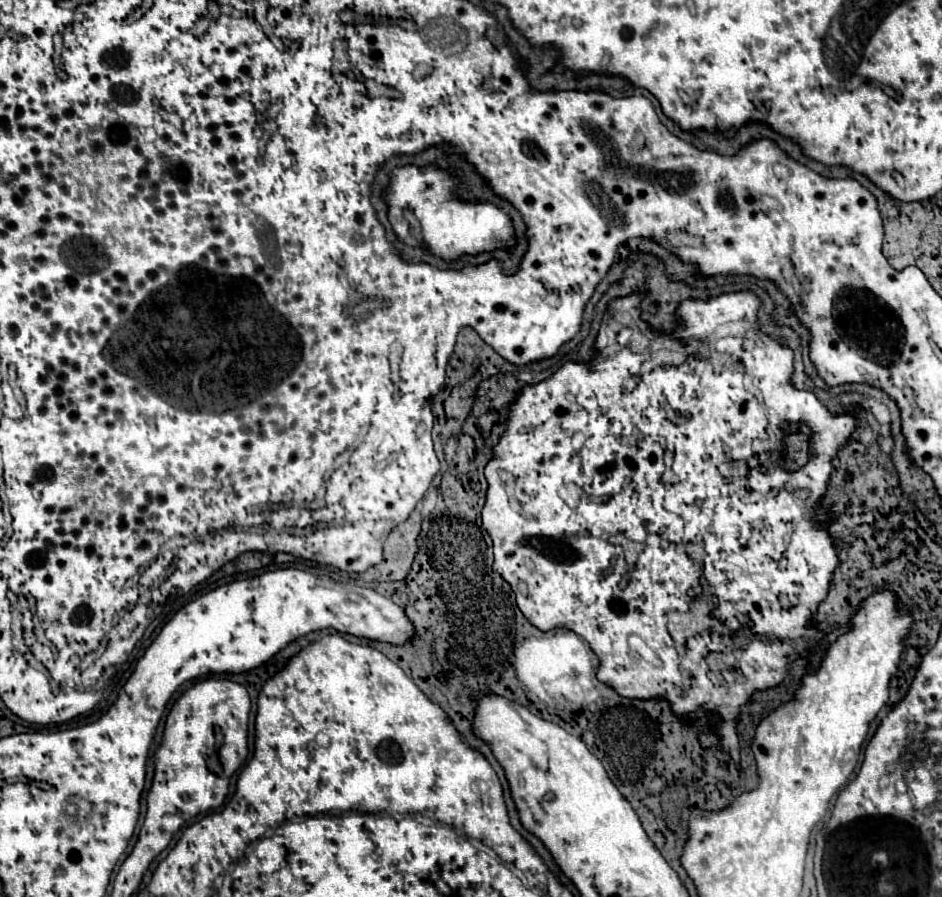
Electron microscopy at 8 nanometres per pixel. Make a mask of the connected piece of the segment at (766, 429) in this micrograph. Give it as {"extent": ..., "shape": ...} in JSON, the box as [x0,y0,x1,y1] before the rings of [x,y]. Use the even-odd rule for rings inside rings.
{"extent":[482,292,856,762],"shape":[[[734,292],[734,294],[722,294],[722,296],[718,296],[718,298],[712,298],[712,300],[708,300],[708,302],[702,302],[702,300],[686,300],[686,302],[682,302],[682,304],[680,304],[680,308],[678,308],[678,316],[680,316],[680,320],[682,320],[682,326],[680,326],[680,328],[676,328],[676,330],[674,330],[674,336],[668,336],[668,338],[664,338],[664,336],[656,336],[656,334],[654,334],[654,332],[652,332],[652,330],[650,330],[650,328],[648,328],[648,324],[646,324],[646,322],[642,322],[642,320],[640,320],[640,310],[638,310],[638,304],[640,304],[640,300],[642,300],[642,294],[632,294],[632,296],[628,296],[628,298],[626,298],[626,306],[624,306],[624,308],[626,308],[626,310],[624,310],[624,314],[626,314],[626,318],[624,318],[624,316],[622,316],[622,318],[620,318],[620,316],[618,316],[618,314],[616,314],[616,312],[612,312],[612,310],[610,310],[610,312],[608,312],[608,314],[604,314],[604,322],[602,322],[602,326],[600,326],[600,332],[598,332],[598,338],[596,338],[596,360],[594,360],[594,362],[592,362],[592,366],[590,366],[590,368],[588,368],[588,366],[582,366],[582,364],[572,364],[572,362],[568,362],[568,364],[564,364],[564,366],[562,366],[562,368],[560,368],[560,370],[558,370],[558,372],[556,372],[556,374],[554,374],[554,376],[552,376],[552,378],[548,378],[548,380],[546,380],[546,382],[540,382],[540,384],[532,384],[532,386],[524,386],[524,388],[522,388],[522,392],[520,392],[520,394],[518,394],[518,400],[516,400],[516,402],[514,402],[514,404],[512,404],[512,406],[510,406],[510,418],[508,418],[508,430],[506,430],[506,432],[504,432],[504,434],[502,434],[502,438],[500,438],[500,442],[498,442],[498,446],[496,446],[496,448],[494,448],[494,458],[492,458],[492,460],[490,460],[490,462],[488,462],[488,466],[486,466],[486,468],[484,468],[484,474],[486,474],[486,480],[488,480],[488,494],[486,494],[486,504],[484,504],[484,510],[482,510],[482,526],[484,526],[484,528],[486,528],[486,530],[488,530],[488,532],[490,532],[490,536],[492,536],[492,540],[494,540],[494,556],[496,556],[496,560],[494,560],[494,564],[492,564],[492,568],[494,568],[494,570],[496,570],[496,572],[500,572],[500,574],[502,574],[502,578],[506,578],[506,582],[510,582],[510,586],[512,586],[512,590],[514,590],[514,594],[516,594],[516,602],[518,602],[518,608],[520,608],[520,610],[522,610],[522,612],[524,612],[524,616],[526,616],[526,618],[528,618],[528,620],[530,620],[530,622],[532,622],[532,624],[534,624],[534,626],[536,626],[536,628],[540,628],[540,630],[550,630],[550,628],[556,628],[556,626],[566,626],[566,628],[570,628],[570,630],[572,630],[572,632],[576,632],[576,634],[580,634],[580,636],[582,636],[582,638],[584,638],[584,640],[586,640],[586,642],[590,642],[590,646],[592,646],[592,650],[594,650],[594,652],[596,652],[596,654],[598,654],[598,658],[600,658],[600,668],[598,668],[598,678],[600,678],[600,680],[602,680],[602,682],[604,682],[604,684],[610,684],[610,686],[612,686],[612,688],[614,688],[614,690],[618,690],[618,694],[622,694],[622,696],[632,696],[632,698],[666,698],[666,700],[668,700],[668,702],[674,702],[674,710],[678,710],[678,714],[688,714],[688,712],[690,712],[690,718],[694,718],[694,724],[696,724],[696,726],[698,726],[698,728],[704,728],[704,724],[706,724],[706,712],[710,712],[710,710],[712,710],[712,712],[716,712],[716,714],[718,714],[718,716],[720,716],[720,724],[718,724],[718,726],[716,726],[716,728],[718,728],[718,730],[720,730],[720,732],[722,732],[722,746],[724,746],[724,750],[726,750],[726,752],[730,752],[730,756],[732,756],[732,758],[734,758],[734,760],[736,760],[736,762],[738,762],[738,758],[740,758],[740,754],[738,754],[738,748],[740,748],[740,746],[738,746],[738,734],[736,734],[736,720],[738,720],[738,710],[740,710],[740,706],[742,706],[742,704],[746,704],[746,702],[748,702],[748,698],[750,698],[750,696],[752,696],[752,692],[754,692],[754,690],[764,690],[764,688],[770,688],[770,686],[776,686],[776,684],[780,684],[780,682],[782,682],[782,680],[784,680],[784,674],[786,674],[786,668],[788,668],[788,664],[790,664],[790,662],[792,662],[792,660],[794,660],[794,658],[798,658],[798,656],[800,656],[800,654],[802,654],[802,650],[804,650],[804,648],[812,648],[812,646],[814,646],[814,644],[816,644],[816,642],[818,642],[818,638],[822,638],[822,634],[820,634],[820,632],[818,632],[818,630],[816,630],[816,628],[806,628],[806,624],[808,624],[808,618],[810,618],[810,616],[812,616],[812,614],[814,614],[814,610],[816,610],[816,608],[818,608],[818,604],[820,604],[820,602],[822,602],[822,598],[826,598],[826,590],[828,590],[828,582],[830,582],[830,578],[832,578],[832,572],[834,572],[834,568],[836,568],[836,566],[838,566],[838,558],[836,558],[836,550],[834,550],[834,546],[832,546],[832,540],[830,540],[830,536],[828,536],[828,532],[826,532],[826,530],[824,530],[824,528],[822,528],[822,526],[820,526],[820,524],[814,524],[814,522],[812,522],[812,520],[810,520],[810,514],[812,514],[812,508],[814,508],[814,504],[816,504],[816,502],[818,502],[818,500],[820,500],[820,498],[822,498],[822,494],[824,494],[824,492],[826,492],[826,482],[828,482],[828,478],[830,478],[830,470],[832,470],[832,466],[830,466],[830,460],[832,460],[832,456],[834,456],[834,454],[836,454],[836,452],[838,452],[838,450],[840,450],[840,446],[844,446],[844,444],[846,444],[846,442],[848,442],[848,436],[850,436],[850,432],[852,432],[852,430],[854,430],[854,426],[856,426],[856,418],[854,418],[854,416],[848,416],[848,414],[846,414],[846,416],[832,416],[832,414],[830,414],[830,412],[828,412],[828,410],[826,410],[826,408],[824,408],[824,406],[822,406],[822,404],[820,404],[820,402],[818,402],[818,400],[816,400],[816,396],[814,396],[814,394],[812,394],[812,392],[800,392],[800,390],[796,390],[796,388],[794,388],[794,386],[792,386],[792,384],[790,384],[790,378],[788,378],[788,376],[790,376],[790,374],[792,374],[792,350],[788,350],[788,348],[784,348],[784,346],[780,346],[780,344],[778,344],[778,342],[774,342],[774,340],[770,340],[770,338],[768,338],[768,336],[764,336],[764,334],[762,334],[762,332],[758,332],[758,322],[756,322],[756,312],[758,312],[758,304],[760,304],[760,302],[758,302],[758,300],[756,300],[756,296],[752,296],[752,294],[750,294],[750,292]],[[782,418],[788,418],[788,420],[792,420],[792,430],[796,430],[796,424],[798,424],[798,422],[804,422],[804,424],[806,424],[806,426],[808,426],[808,428],[810,428],[810,430],[812,430],[812,432],[814,432],[814,438],[812,438],[812,442],[810,442],[810,448],[812,448],[812,458],[810,458],[810,462],[808,462],[808,464],[806,464],[806,466],[804,466],[804,468],[802,468],[802,470],[798,470],[798,472],[794,472],[794,474],[788,474],[788,472],[784,472],[784,470],[780,470],[780,468],[778,468],[778,466],[776,466],[776,462],[772,462],[772,460],[770,460],[770,452],[766,452],[766,450],[764,450],[764,448],[766,448],[766,446],[768,446],[768,444],[766,444],[766,442],[774,442],[774,440],[778,440],[778,436],[780,436],[780,438],[782,438],[782,434],[784,434],[784,432],[782,432],[782,430],[780,430],[780,426],[778,426],[778,424],[780,424],[780,420],[782,420]],[[666,456],[668,456],[668,458],[672,458],[672,464],[670,464],[670,468],[672,468],[672,472],[674,472],[674,474],[680,474],[680,480],[678,480],[678,482],[676,482],[676,484],[664,484],[664,482],[662,482],[662,474],[664,474],[664,470],[666,470]],[[696,474],[706,474],[706,484],[702,484],[702,482],[700,482],[700,478],[698,478],[698,476],[696,476]],[[754,516],[762,516],[762,518],[764,518],[764,520],[762,520],[762,522],[764,522],[764,530],[754,530],[754,526],[752,526],[752,522],[754,522]],[[686,544],[700,544],[700,546],[702,546],[702,548],[704,548],[704,552],[706,552],[706,556],[704,556],[704,562],[702,562],[702,566],[704,566],[704,570],[700,570],[700,568],[698,568],[698,566],[694,566],[694,564],[692,564],[692,560],[690,560],[690,558],[686,558]],[[700,580],[702,580],[702,582],[706,582],[706,584],[710,584],[710,592],[712,592],[712,594],[714,594],[714,596],[716,596],[716,598],[718,598],[718,608],[716,608],[716,618],[720,618],[720,620],[722,620],[722,622],[724,622],[724,624],[726,624],[726,626],[728,626],[728,628],[730,628],[730,630],[732,630],[732,634],[730,634],[730,636],[720,636],[720,634],[712,634],[712,632],[704,632],[704,634],[698,634],[698,636],[694,636],[694,638],[690,638],[690,640],[688,640],[688,642],[686,642],[686,652],[684,652],[684,654],[678,654],[678,652],[676,652],[676,648],[674,648],[674,642],[672,642],[672,636],[670,636],[670,634],[668,634],[668,630],[666,630],[666,614],[668,614],[668,612],[670,612],[670,610],[686,610],[686,608],[688,608],[688,598],[690,598],[690,594],[692,594],[692,586],[696,586],[696,584],[698,584],[698,582],[700,582]],[[734,636],[738,636],[738,638],[740,638],[740,640],[742,640],[742,644],[740,644],[740,646],[738,646],[738,644],[736,644],[736,642],[734,642]],[[692,640],[696,640],[696,648],[694,648],[694,646],[692,646],[692,644],[690,644],[690,642],[692,642]],[[738,650],[742,650],[742,654],[738,654],[738,656],[736,656],[736,662],[732,662],[732,664],[726,664],[726,666],[724,666],[724,664],[722,664],[722,668],[716,668],[716,666],[708,666],[708,664],[706,664],[706,656],[708,656],[708,654],[712,654],[712,652],[716,652],[716,654],[736,654],[736,652],[738,652]]]}

